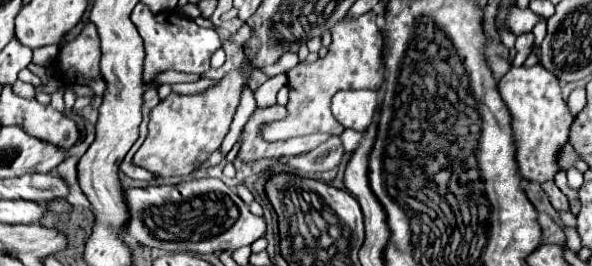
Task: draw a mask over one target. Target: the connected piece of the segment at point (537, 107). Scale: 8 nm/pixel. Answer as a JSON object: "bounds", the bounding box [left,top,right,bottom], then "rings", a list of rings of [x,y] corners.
{"bounds":[499,64,573,182],"rings":[[[541,64],[533,68],[511,68],[499,80],[499,94],[513,116],[513,134],[517,146],[517,164],[523,178],[533,182],[547,182],[559,170],[555,164],[557,150],[567,142],[569,126],[573,122],[567,104],[563,102],[559,80]]]}

